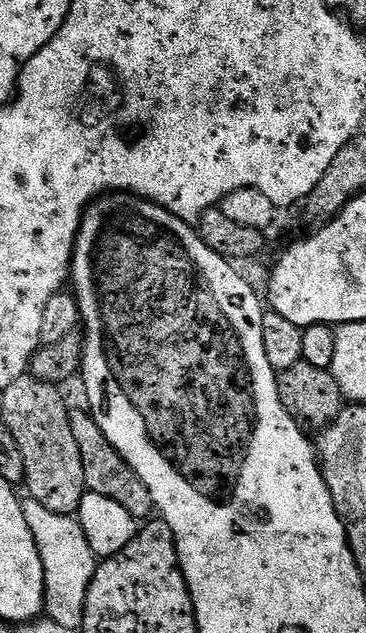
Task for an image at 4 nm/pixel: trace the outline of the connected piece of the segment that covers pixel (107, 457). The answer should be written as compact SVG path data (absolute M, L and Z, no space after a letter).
M71 407L70 421L72 422L72 435L76 438L76 446L80 449L80 462L84 462L84 482L87 492L99 492L112 498L112 502L120 502L120 506L124 506L124 510L128 510L128 514L132 514L134 519L139 522L153 517L156 509L148 486L144 486L144 482L140 482L140 478L132 470L132 466L128 466L128 462L124 462L124 458L115 450L112 442L108 442L108 438L104 438L100 426L96 426L89 411L85 407Z

